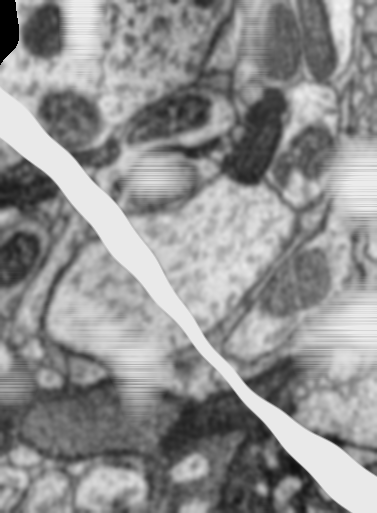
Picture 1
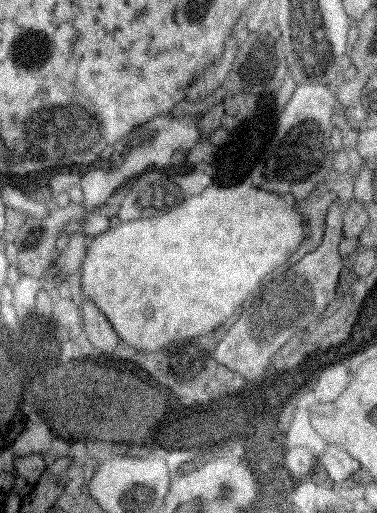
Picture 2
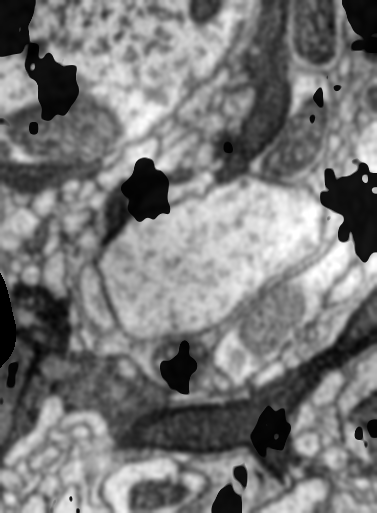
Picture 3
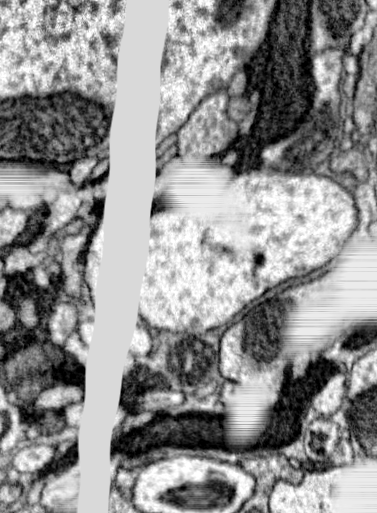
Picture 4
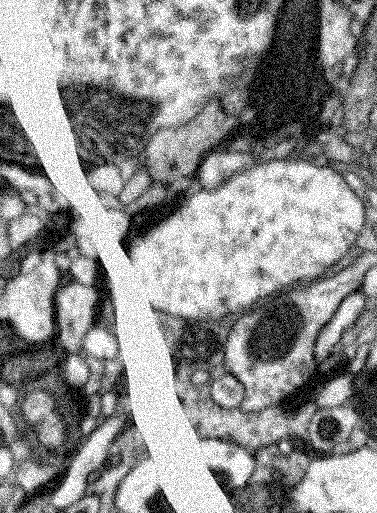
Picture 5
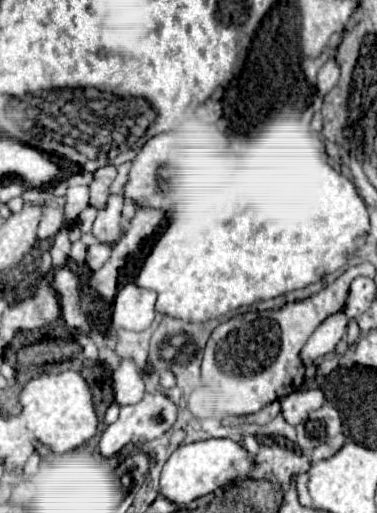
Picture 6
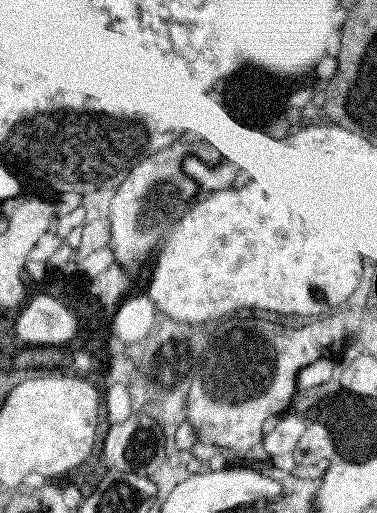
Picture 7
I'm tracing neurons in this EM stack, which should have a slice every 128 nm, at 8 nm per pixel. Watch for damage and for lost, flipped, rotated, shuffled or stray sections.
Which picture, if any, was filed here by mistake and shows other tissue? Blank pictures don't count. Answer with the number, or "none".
none

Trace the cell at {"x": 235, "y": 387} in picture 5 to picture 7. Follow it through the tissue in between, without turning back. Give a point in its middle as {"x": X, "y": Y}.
{"x": 186, "y": 438}

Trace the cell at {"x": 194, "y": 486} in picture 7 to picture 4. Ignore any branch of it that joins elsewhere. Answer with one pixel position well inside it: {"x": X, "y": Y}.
{"x": 196, "y": 491}

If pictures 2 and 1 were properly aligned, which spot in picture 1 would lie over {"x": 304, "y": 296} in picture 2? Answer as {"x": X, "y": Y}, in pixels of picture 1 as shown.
{"x": 315, "y": 285}

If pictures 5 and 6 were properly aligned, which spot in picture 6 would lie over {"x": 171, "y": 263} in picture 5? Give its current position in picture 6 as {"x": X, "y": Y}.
{"x": 162, "y": 267}

